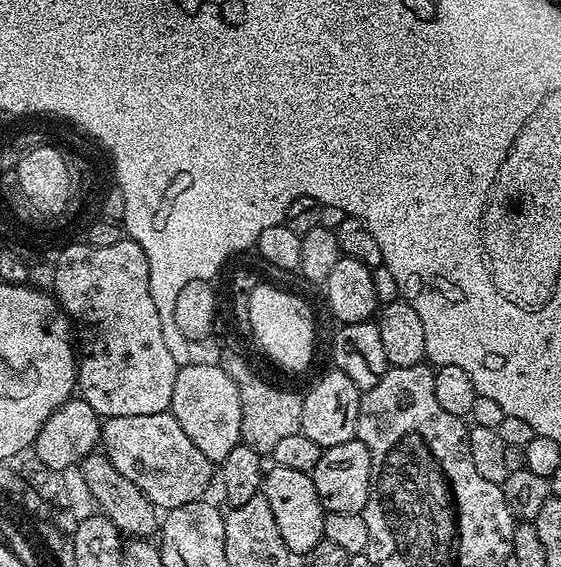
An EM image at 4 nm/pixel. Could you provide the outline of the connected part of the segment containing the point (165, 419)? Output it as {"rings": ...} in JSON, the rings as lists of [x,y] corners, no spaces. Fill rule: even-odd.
{"rings":[[[168,411],[105,418],[100,428],[99,446],[114,469],[126,477],[126,481],[134,481],[134,485],[138,485],[138,489],[142,489],[149,501],[160,509],[197,502],[208,482],[214,479],[213,460],[207,459],[198,445],[182,433],[182,425],[178,425]]]}

